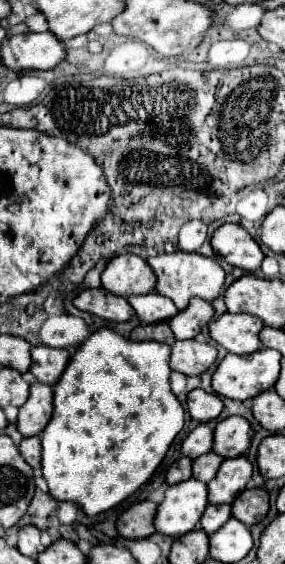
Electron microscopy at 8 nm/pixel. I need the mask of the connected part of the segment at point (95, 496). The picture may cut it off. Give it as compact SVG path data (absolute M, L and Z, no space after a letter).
M111 328L91 332L89 340L77 348L59 382L53 386L53 416L41 438L41 470L55 500L75 502L85 514L95 516L123 502L151 478L185 424L183 406L169 388L169 356L171 350L167 344L127 340Z

